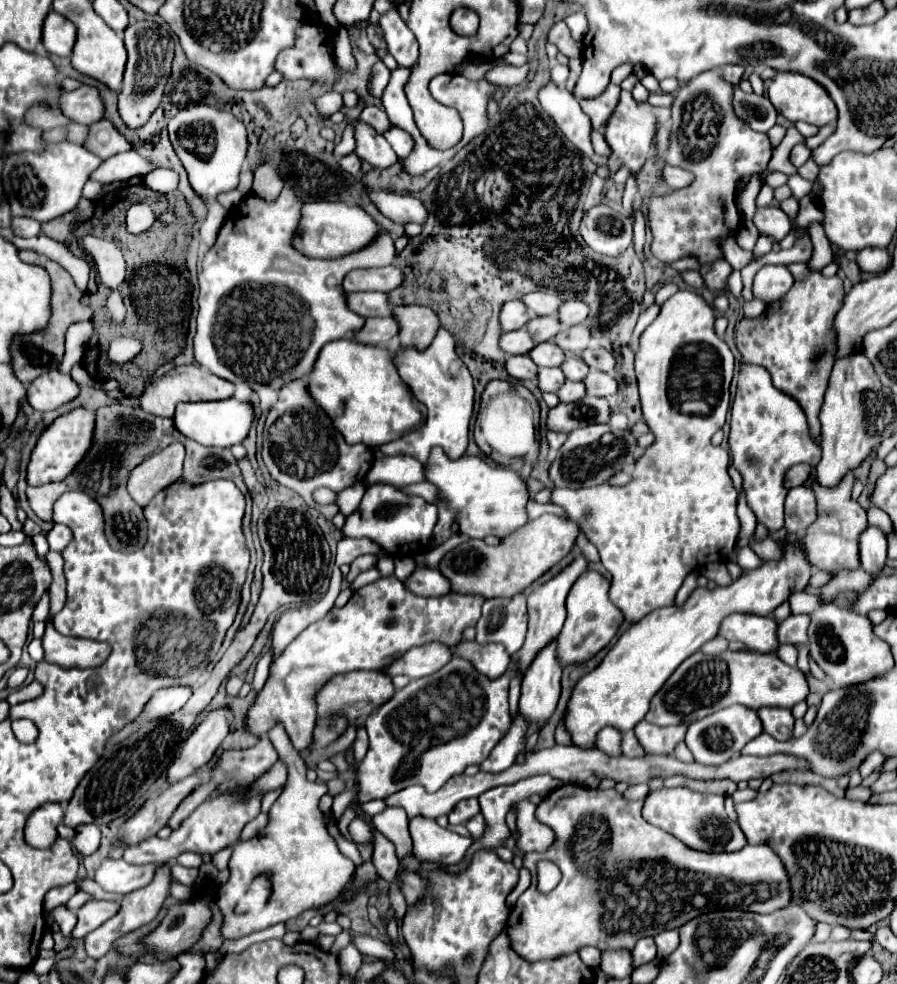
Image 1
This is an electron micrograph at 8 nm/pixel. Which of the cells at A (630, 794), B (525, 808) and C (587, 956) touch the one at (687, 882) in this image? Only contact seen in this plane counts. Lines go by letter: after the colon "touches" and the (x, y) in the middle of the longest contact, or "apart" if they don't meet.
A: touches (631, 800)
B: touches (548, 827)
C: touches (591, 946)

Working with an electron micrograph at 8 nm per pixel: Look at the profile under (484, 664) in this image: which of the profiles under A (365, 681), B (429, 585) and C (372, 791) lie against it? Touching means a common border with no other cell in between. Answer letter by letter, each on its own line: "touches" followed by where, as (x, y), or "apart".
A: apart
B: apart
C: touches (476, 668)

